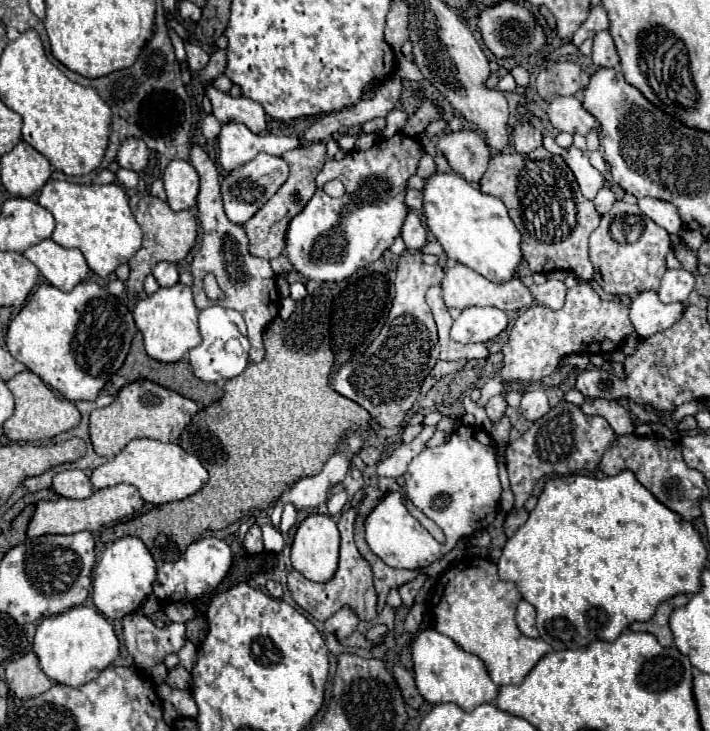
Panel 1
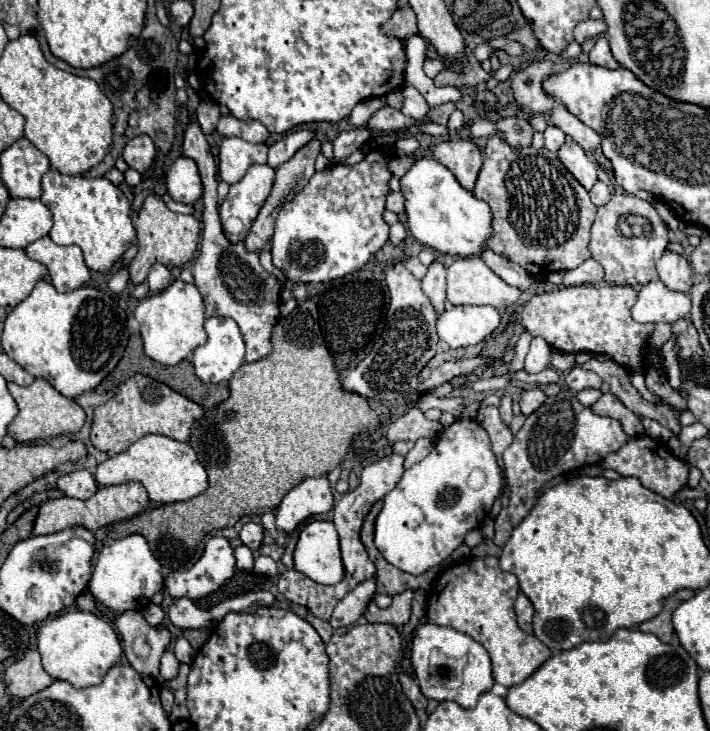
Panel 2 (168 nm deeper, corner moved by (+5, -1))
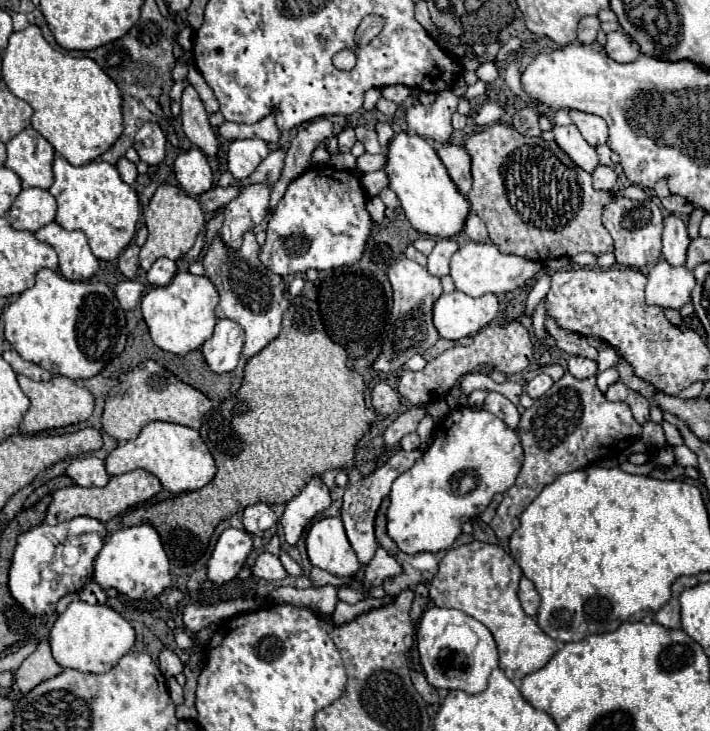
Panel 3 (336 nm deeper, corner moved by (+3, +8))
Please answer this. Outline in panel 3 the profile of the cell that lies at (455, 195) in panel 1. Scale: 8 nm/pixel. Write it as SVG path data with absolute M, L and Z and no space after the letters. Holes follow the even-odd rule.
M397 133L395 139L389 143L385 169L389 173L389 187L397 193L409 223L419 233L451 239L453 235L459 235L463 231L467 215L471 211L471 203L455 187L431 143L427 143L419 135Z

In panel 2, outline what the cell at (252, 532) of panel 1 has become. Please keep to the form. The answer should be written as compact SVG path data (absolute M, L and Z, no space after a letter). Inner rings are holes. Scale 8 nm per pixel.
M247 522L247 524L241 528L239 538L241 538L241 542L243 542L245 546L249 546L251 550L255 550L255 548L259 548L261 542L263 542L263 532L265 532L265 528L263 528L259 522Z

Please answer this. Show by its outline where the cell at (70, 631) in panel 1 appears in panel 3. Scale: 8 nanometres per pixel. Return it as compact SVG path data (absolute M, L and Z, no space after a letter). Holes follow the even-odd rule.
M73 601L49 631L53 659L63 669L77 669L83 673L107 673L133 647L133 643L135 631L117 611L109 605L89 605L85 601Z

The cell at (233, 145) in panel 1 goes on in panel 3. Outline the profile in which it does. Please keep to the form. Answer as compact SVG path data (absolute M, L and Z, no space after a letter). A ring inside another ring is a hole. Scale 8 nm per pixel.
M257 137L231 141L229 153L227 153L227 163L229 163L231 175L237 181L249 177L255 171L255 167L267 157L267 153L269 153L269 145Z

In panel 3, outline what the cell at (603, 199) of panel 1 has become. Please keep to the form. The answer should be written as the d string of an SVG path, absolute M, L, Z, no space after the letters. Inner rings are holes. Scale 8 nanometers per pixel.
M599 165L595 171L593 171L593 187L599 189L599 191L611 191L613 185L617 181L617 175L611 167L605 167L605 165Z

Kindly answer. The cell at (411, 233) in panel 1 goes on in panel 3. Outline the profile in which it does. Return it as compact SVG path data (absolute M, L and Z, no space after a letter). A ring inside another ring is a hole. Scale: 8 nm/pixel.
M369 197L367 199L367 211L371 213L371 217L381 223L385 219L385 203L379 197Z

